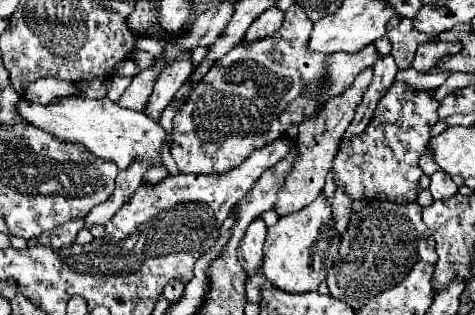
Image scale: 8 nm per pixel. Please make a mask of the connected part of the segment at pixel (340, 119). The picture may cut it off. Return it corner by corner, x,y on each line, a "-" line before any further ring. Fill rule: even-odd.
372,68
362,72
362,76
358,76
358,80
354,80
354,84
344,94
326,102
326,106
318,118
310,118
310,120
300,124
300,134
298,134
298,144
296,144
298,146
298,158
294,162
290,176
286,176
284,186
278,190
278,198
274,202
274,210
278,216
298,212
318,198
318,194
324,188
326,174
332,168
332,160
338,152
338,144
340,144
346,128
350,126
350,122
354,118
354,110
360,104
364,92
368,90
370,82
372,82

